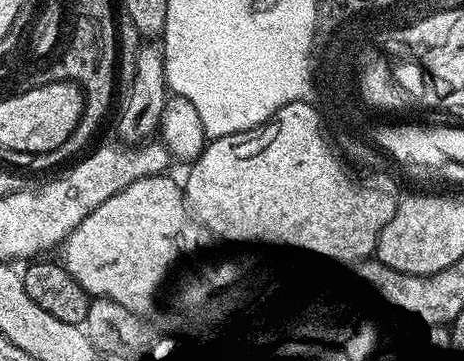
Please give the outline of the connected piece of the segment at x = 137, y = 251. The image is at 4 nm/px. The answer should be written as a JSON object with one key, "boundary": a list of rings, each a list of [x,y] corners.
{"boundary":[[[163,174],[161,176],[149,176],[148,178],[140,178],[136,182],[132,182],[132,186],[128,186],[122,192],[112,194],[112,198],[108,198],[104,202],[100,202],[98,206],[93,208],[81,222],[76,225],[66,235],[64,243],[61,245],[60,251],[62,250],[62,257],[60,257],[61,263],[68,270],[68,274],[72,274],[72,278],[76,278],[76,282],[80,282],[80,286],[87,292],[91,297],[94,298],[105,298],[116,302],[117,304],[123,304],[128,310],[135,312],[136,310],[144,310],[144,302],[156,302],[155,296],[158,294],[156,291],[156,282],[160,282],[160,272],[164,272],[164,268],[168,267],[168,262],[174,257],[174,238],[164,238],[166,236],[175,236],[181,232],[179,228],[170,228],[170,214],[174,218],[174,214],[178,212],[178,207],[184,203],[184,192],[176,181],[170,177],[170,174]]]}

